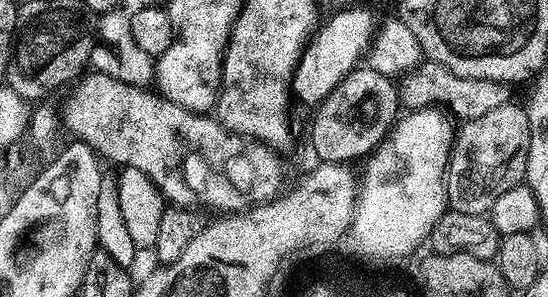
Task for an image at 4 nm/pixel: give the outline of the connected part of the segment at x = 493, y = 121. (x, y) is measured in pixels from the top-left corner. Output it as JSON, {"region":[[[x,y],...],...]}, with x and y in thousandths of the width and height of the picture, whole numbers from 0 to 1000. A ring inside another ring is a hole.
{"region":[[[925,343],[911,367],[872,401],[850,401],[832,431],[827,502],[819,515],[819,556],[812,566],[812,667],[818,694],[838,717],[885,724],[898,714],[903,677],[934,630],[953,626],[965,529],[965,380],[956,357],[940,360]]]}

